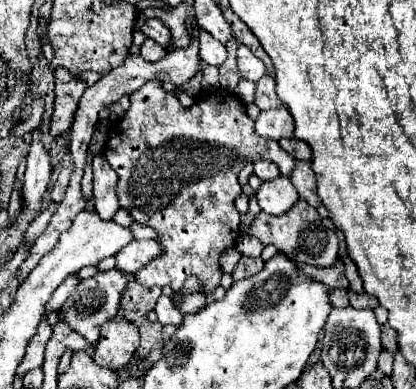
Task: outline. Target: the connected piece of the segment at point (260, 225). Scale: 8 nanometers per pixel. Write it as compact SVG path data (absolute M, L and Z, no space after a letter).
M299 198L285 214L281 216L271 216L260 211L253 222L247 228L247 234L257 238L263 246L273 244L277 246L279 252L283 254L291 254L295 258L295 262L303 262L303 264L311 264L311 266L333 266L337 260L337 236L331 230L325 230L321 226L321 216L317 214L317 210L313 206L309 206L303 198Z

